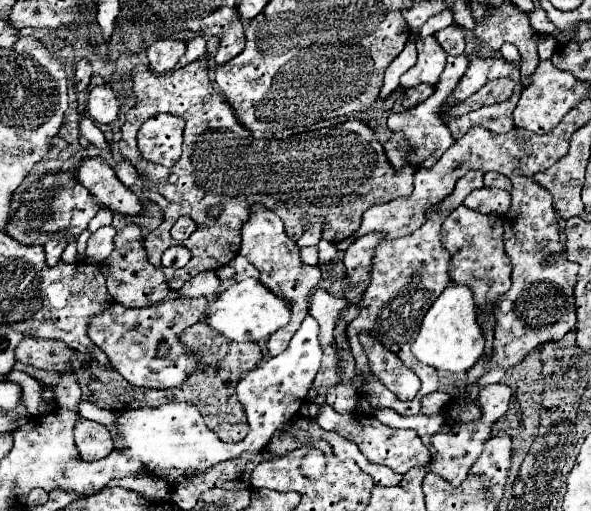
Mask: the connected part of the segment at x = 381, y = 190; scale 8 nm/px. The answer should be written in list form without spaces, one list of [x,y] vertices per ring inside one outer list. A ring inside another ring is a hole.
[[[206,58],[166,74],[152,74],[150,66],[138,64],[130,72],[130,80],[136,104],[126,112],[126,122],[120,128],[120,152],[138,170],[142,194],[162,210],[164,220],[146,236],[144,246],[148,262],[162,268],[172,290],[180,290],[196,274],[216,270],[238,256],[240,230],[250,220],[252,206],[256,204],[272,210],[284,222],[292,242],[306,230],[306,224],[302,224],[304,216],[320,216],[326,220],[322,224],[322,238],[338,244],[358,230],[368,206],[410,196],[414,190],[416,168],[406,164],[396,170],[388,162],[376,132],[364,120],[350,118],[336,126],[304,130],[284,140],[252,136],[238,122],[232,106],[212,88]],[[162,112],[180,116],[186,122],[182,156],[172,168],[156,166],[142,158],[136,140],[140,126]],[[214,206],[222,208],[218,218],[208,216],[208,210]],[[182,216],[192,216],[198,224],[190,238],[182,242],[192,252],[192,258],[184,268],[164,268],[160,262],[162,254],[174,246],[170,228]]]

